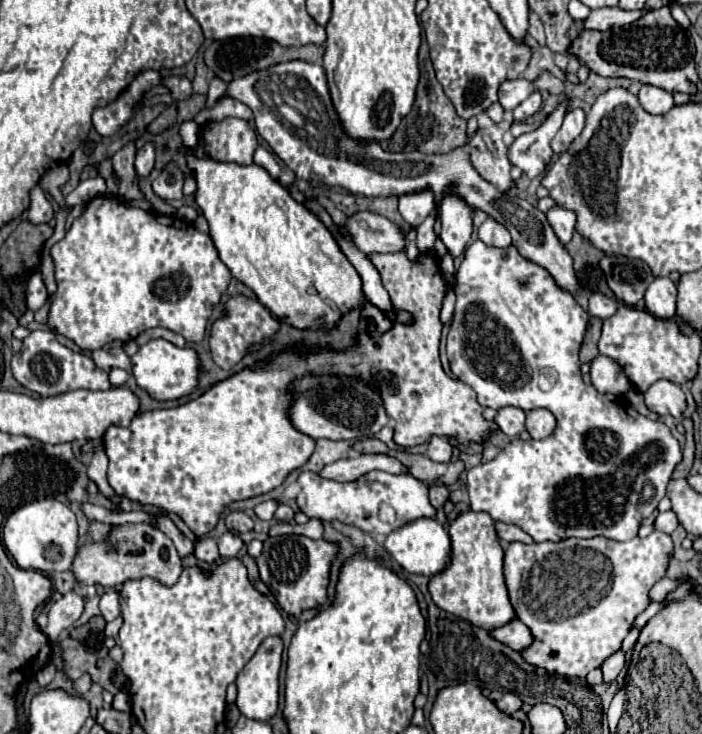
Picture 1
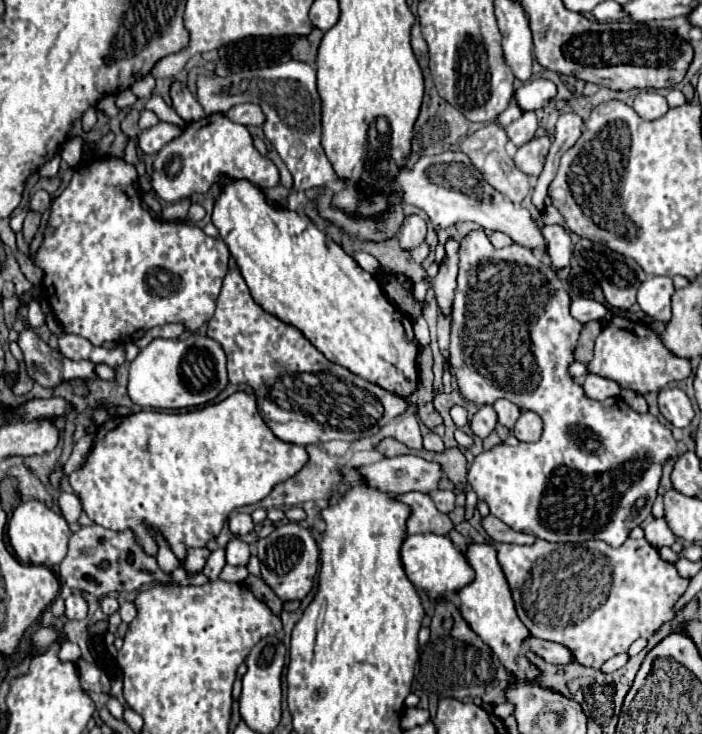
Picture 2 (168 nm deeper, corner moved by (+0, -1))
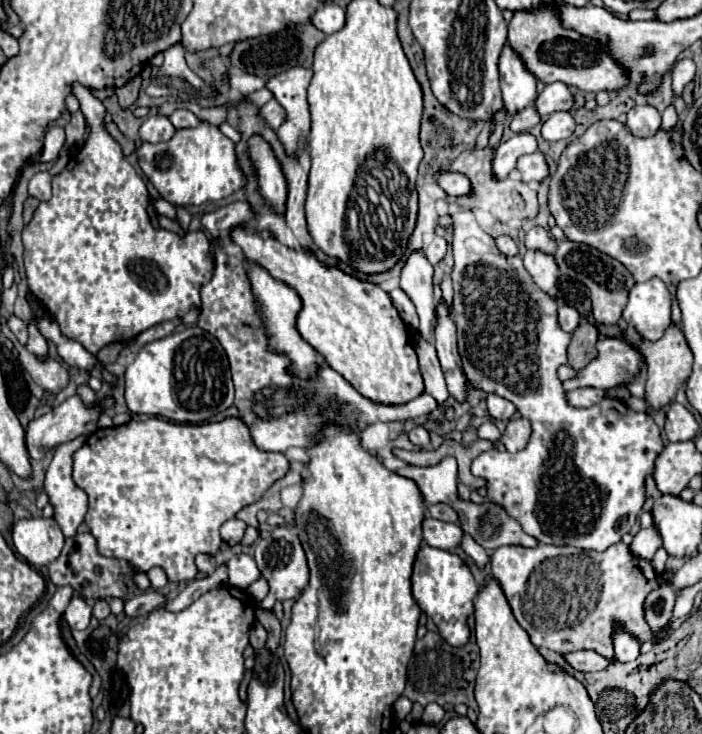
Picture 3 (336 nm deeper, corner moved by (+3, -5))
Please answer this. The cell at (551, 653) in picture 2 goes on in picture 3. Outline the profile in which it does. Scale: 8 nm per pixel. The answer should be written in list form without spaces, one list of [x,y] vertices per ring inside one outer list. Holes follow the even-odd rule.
[[[572,651],[564,653],[564,659],[568,665],[572,665],[576,671],[600,671],[610,665],[604,657],[596,655],[594,651]]]

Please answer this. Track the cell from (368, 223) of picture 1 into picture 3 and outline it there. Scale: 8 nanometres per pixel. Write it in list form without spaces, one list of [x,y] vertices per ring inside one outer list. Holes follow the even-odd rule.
[[[436,237],[434,243],[430,243],[430,245],[426,247],[426,257],[428,257],[428,261],[430,261],[432,265],[436,265],[436,263],[444,257],[444,251],[446,251],[446,241],[444,241],[442,237]]]

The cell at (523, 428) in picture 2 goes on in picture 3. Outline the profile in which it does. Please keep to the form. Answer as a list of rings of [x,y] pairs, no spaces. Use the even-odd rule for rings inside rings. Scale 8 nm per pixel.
[[[518,417],[518,419],[512,419],[506,425],[506,431],[502,433],[502,443],[506,445],[506,449],[510,453],[516,453],[516,451],[520,451],[520,449],[524,449],[528,445],[530,435],[532,435],[530,421]]]

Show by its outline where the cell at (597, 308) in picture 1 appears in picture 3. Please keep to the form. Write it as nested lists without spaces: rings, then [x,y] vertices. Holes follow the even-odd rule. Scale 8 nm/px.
[[[560,305],[558,319],[560,319],[560,327],[562,327],[564,331],[572,333],[572,331],[574,331],[574,329],[580,325],[582,315],[580,315],[580,313],[578,313],[574,307],[570,307],[570,305]]]

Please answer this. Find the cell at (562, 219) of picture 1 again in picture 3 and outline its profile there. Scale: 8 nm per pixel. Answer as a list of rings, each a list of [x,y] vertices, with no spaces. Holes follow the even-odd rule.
[[[528,249],[524,253],[524,267],[528,273],[536,279],[536,285],[542,291],[556,293],[556,281],[558,281],[558,265],[554,255],[544,251],[532,251]]]

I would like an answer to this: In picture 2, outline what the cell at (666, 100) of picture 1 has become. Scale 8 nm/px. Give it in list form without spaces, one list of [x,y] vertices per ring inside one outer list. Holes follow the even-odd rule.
[[[641,89],[633,101],[633,109],[637,111],[637,115],[645,121],[655,121],[659,117],[663,117],[669,107],[667,107],[667,101],[663,95],[655,93],[655,91],[645,91]]]

